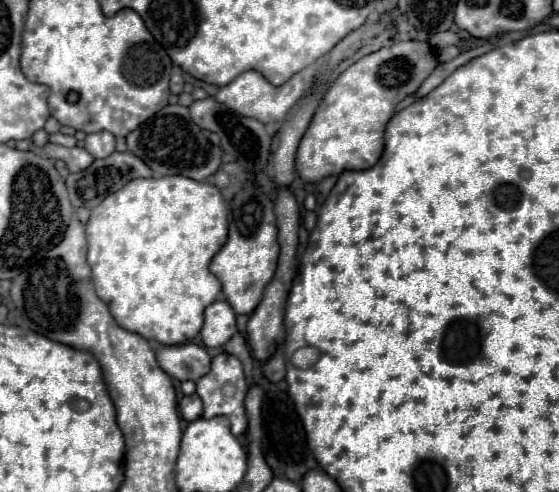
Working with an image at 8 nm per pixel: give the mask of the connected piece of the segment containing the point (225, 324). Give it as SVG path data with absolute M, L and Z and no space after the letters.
M214 301L204 313L200 337L206 347L222 347L236 333L236 315L226 301Z

